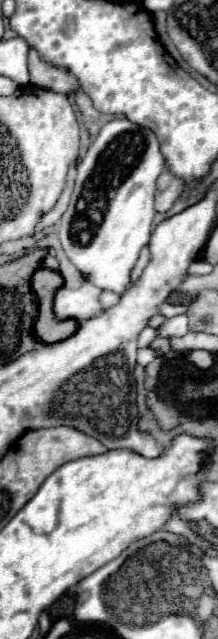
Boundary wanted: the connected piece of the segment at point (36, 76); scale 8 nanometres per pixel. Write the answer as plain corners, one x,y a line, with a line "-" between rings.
30,50
28,54
28,72
30,72
30,84
38,88
46,88
60,94
72,94
80,88
78,80
72,74
42,62
36,50

